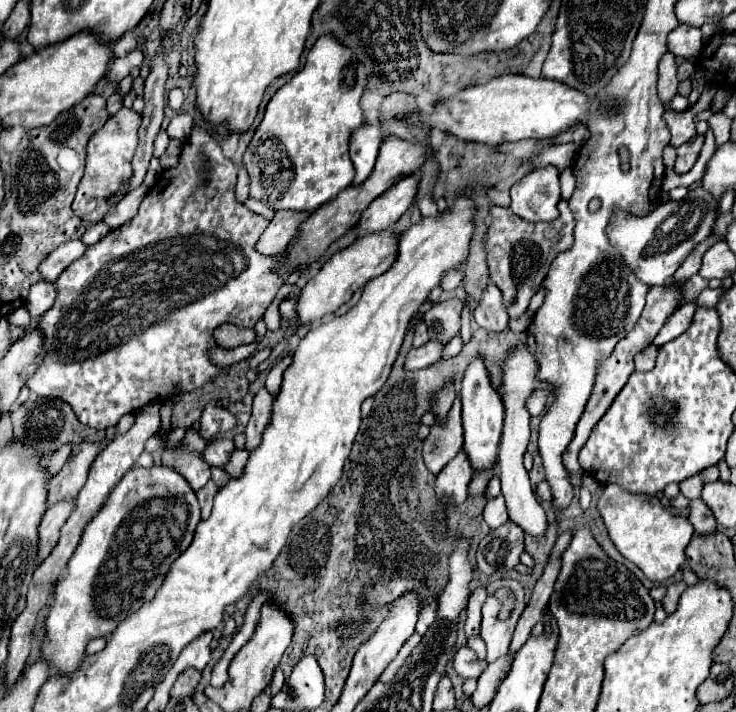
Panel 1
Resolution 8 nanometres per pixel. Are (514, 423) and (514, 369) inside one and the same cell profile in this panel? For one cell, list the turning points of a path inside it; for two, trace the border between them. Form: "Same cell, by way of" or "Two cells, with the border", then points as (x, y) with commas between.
Same cell, by way of (516, 397)

